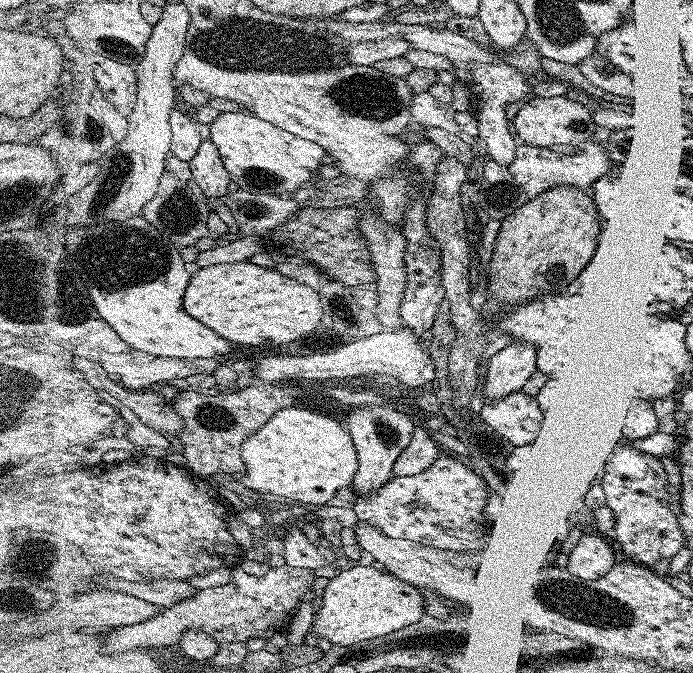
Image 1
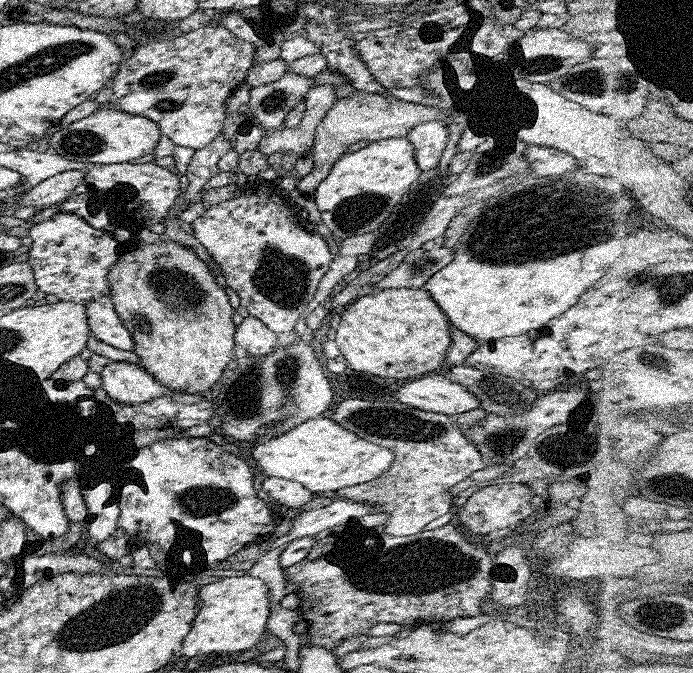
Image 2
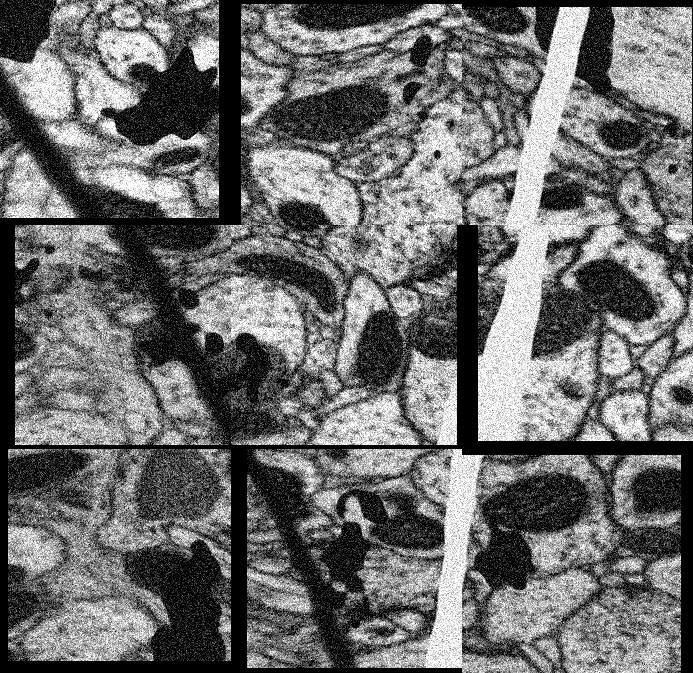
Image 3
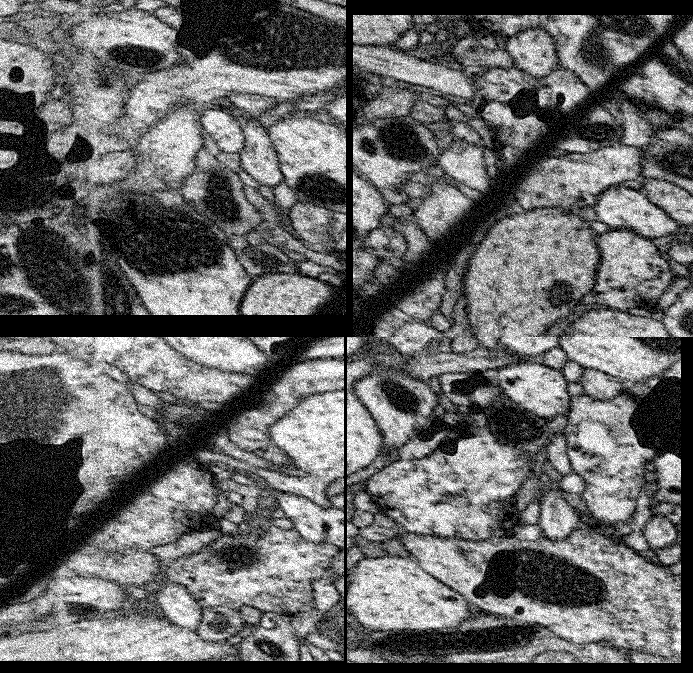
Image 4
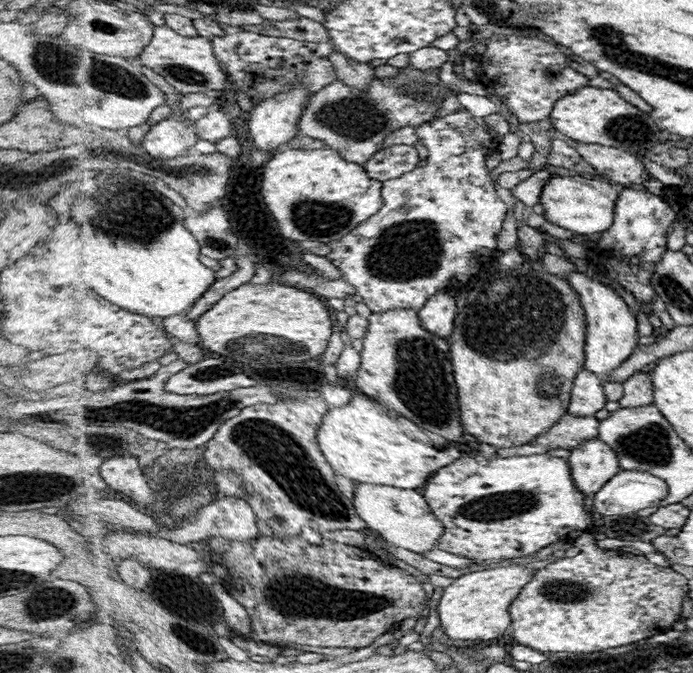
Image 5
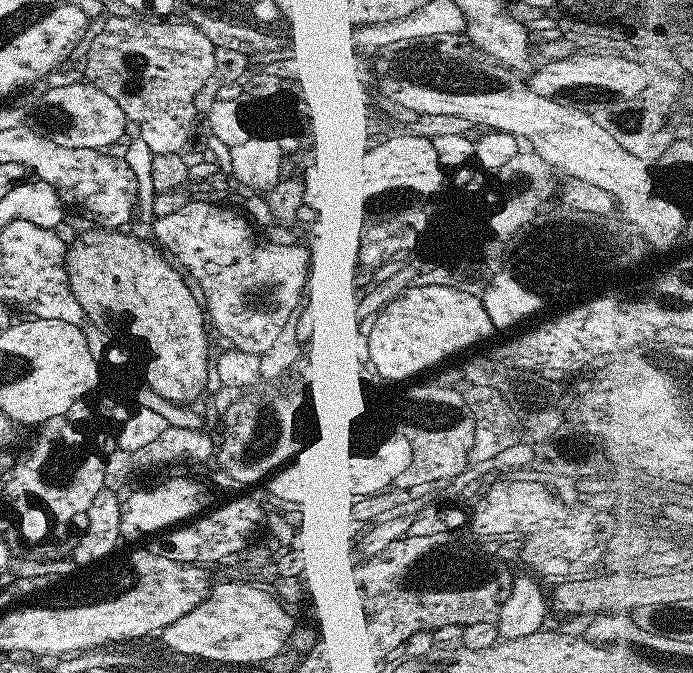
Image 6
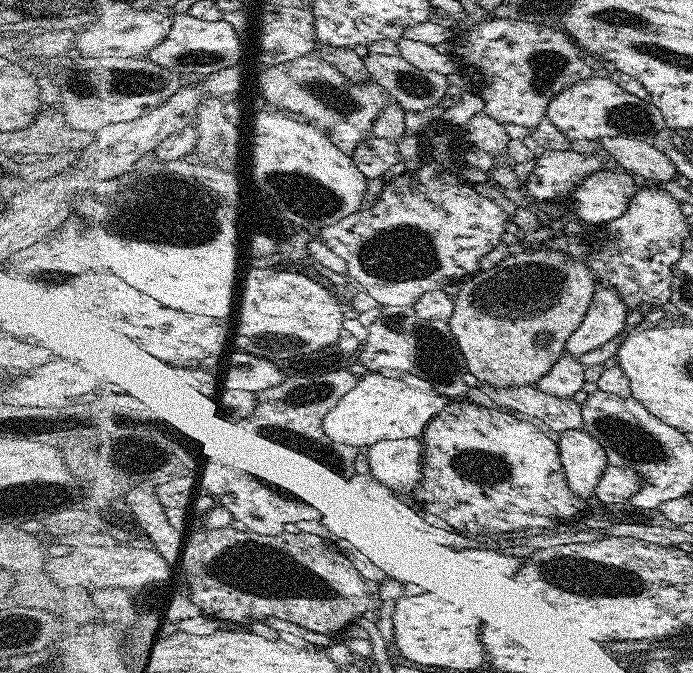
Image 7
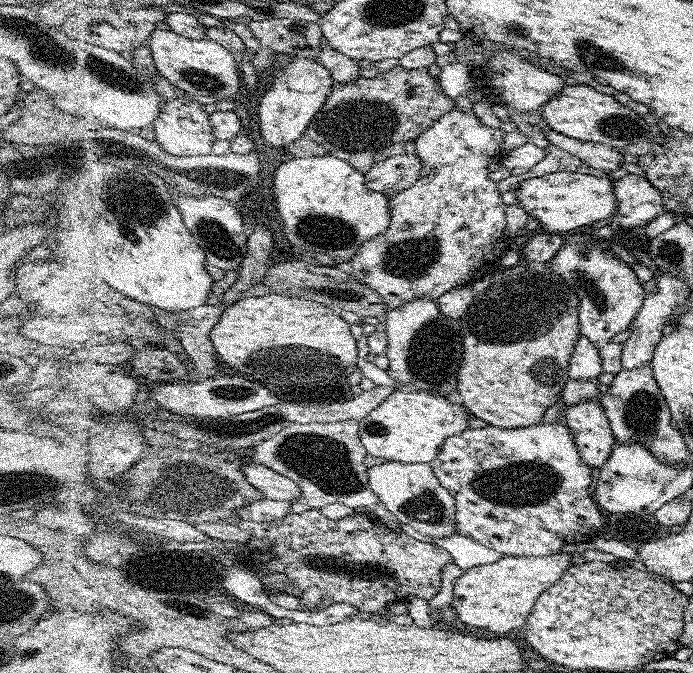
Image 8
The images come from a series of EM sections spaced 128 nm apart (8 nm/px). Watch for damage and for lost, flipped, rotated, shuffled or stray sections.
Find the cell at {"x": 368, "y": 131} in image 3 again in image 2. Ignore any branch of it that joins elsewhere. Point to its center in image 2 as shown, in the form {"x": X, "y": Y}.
{"x": 361, "y": 116}

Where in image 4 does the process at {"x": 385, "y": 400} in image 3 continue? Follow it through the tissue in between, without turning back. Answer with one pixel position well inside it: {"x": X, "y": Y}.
{"x": 335, "y": 436}

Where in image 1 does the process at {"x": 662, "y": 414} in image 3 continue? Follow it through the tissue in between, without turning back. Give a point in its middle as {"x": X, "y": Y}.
{"x": 634, "y": 485}

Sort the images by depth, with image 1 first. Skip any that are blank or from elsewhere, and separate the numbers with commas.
1, 4, 6, 2, 7, 5, 8, 3

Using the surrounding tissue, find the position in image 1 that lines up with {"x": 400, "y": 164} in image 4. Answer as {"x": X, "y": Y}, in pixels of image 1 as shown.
{"x": 351, "y": 119}

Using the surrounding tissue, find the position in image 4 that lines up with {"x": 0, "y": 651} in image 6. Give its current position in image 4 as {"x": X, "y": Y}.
{"x": 624, "y": 648}

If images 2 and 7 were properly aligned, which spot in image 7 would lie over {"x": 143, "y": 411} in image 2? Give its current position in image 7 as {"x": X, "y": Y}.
{"x": 537, "y": 406}

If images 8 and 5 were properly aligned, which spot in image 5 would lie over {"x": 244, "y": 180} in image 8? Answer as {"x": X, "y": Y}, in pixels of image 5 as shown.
{"x": 240, "y": 176}

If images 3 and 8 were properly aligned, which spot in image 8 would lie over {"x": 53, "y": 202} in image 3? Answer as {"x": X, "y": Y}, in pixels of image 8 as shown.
{"x": 99, "y": 231}

